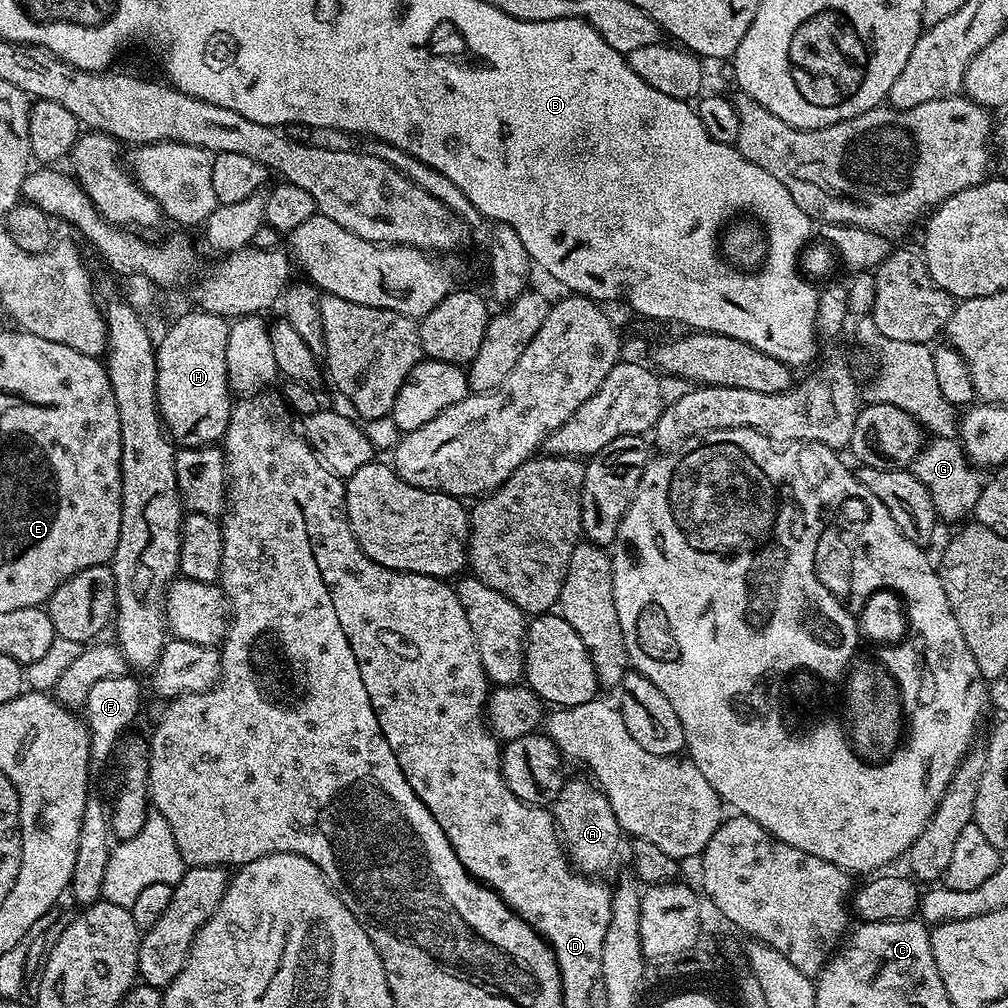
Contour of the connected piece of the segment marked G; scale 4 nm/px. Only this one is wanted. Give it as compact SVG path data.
M932 438L920 449L920 453L911 462L910 471L930 490L930 498L936 507L937 517L944 520L960 520L971 517L976 510L980 497L982 479L959 439L941 440Z

